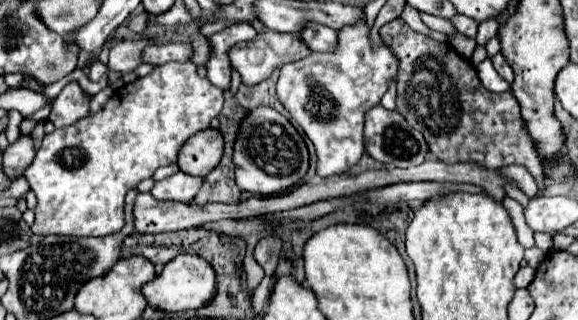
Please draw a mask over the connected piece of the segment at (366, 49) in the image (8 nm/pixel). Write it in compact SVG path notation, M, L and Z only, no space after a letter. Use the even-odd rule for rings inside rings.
M358 21L356 25L346 25L338 33L338 45L328 53L310 53L308 57L286 63L280 67L280 79L276 83L276 93L286 111L298 121L308 139L316 149L316 173L320 177L332 177L346 173L352 165L356 165L364 153L364 115L380 103L382 95L388 91L390 81L396 81L398 73L398 57L392 47L378 45L376 49L370 43L370 25L366 21Z

